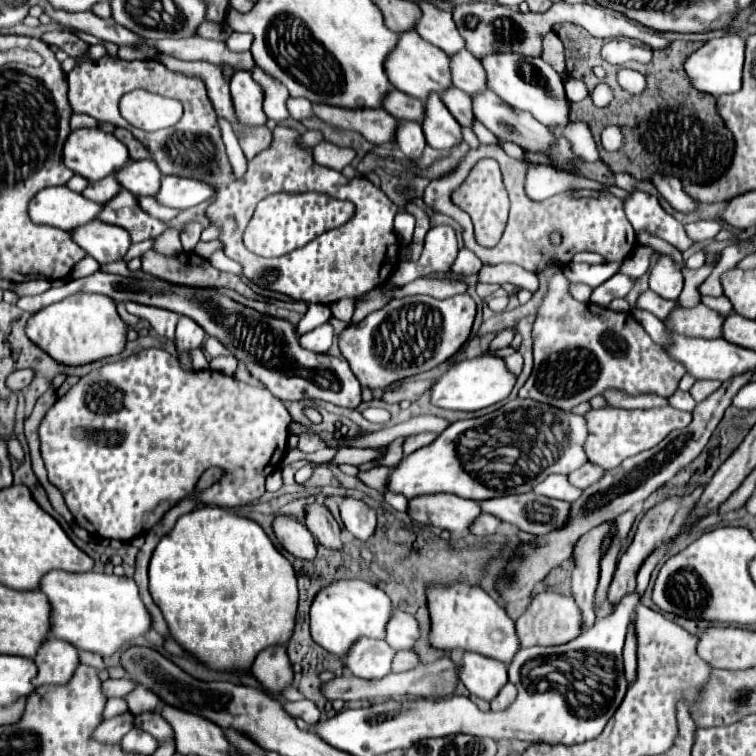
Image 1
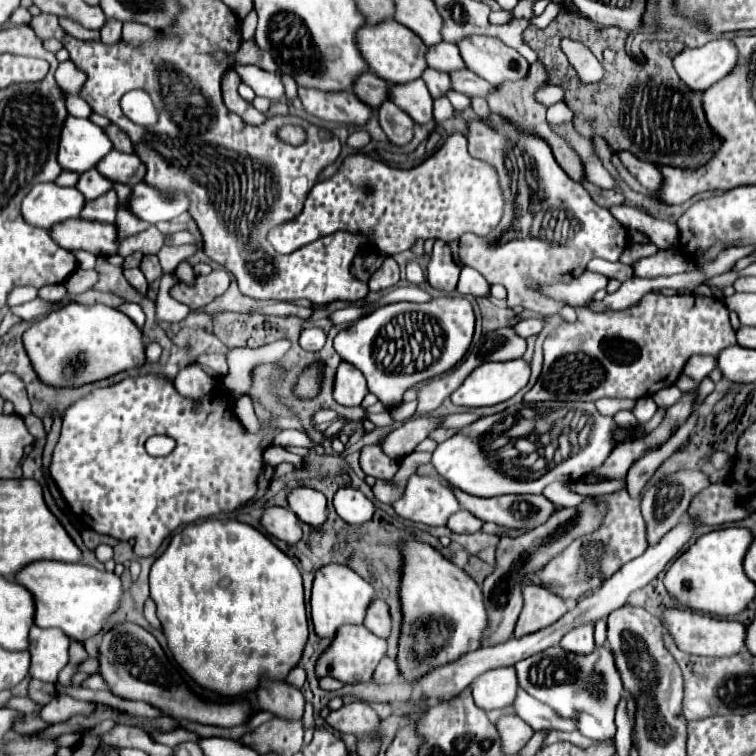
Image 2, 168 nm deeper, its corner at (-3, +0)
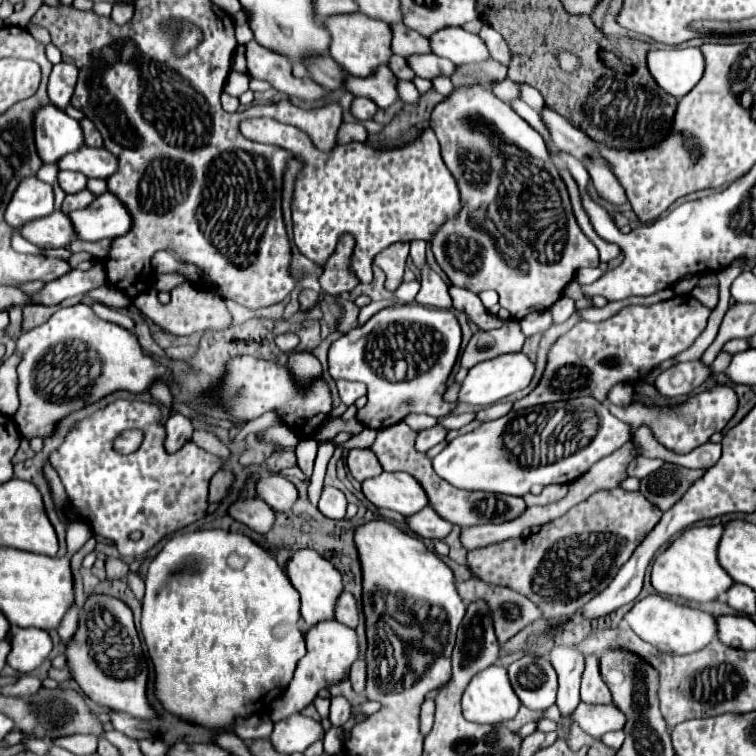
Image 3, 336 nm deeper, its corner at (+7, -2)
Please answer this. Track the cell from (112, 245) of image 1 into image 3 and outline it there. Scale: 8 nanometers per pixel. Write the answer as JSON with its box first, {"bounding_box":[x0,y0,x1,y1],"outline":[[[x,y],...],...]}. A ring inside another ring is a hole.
{"bounding_box":[19,211,75,249],"outline":[[[59,211],[25,223],[19,229],[19,233],[41,249],[57,249],[57,247],[65,247],[67,243],[75,241],[73,225],[69,223],[67,215]]]}

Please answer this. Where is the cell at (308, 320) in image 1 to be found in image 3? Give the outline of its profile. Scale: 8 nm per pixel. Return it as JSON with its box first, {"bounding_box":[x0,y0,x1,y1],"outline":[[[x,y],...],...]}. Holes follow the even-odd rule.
{"bounding_box":[359,299,397,325],"outline":[[[385,299],[385,301],[377,301],[377,303],[369,303],[369,305],[363,307],[361,313],[359,313],[359,325],[367,323],[377,311],[381,311],[381,309],[385,309],[385,307],[393,307],[393,305],[397,305],[397,303],[395,303],[395,301],[389,301],[389,299]]]}

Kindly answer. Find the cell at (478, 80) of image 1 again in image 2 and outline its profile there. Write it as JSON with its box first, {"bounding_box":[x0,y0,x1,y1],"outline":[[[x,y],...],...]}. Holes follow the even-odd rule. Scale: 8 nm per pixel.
{"bounding_box":[427,43,467,73],"outline":[[[439,43],[429,47],[427,51],[427,63],[431,65],[431,69],[441,71],[441,73],[453,73],[453,71],[463,71],[467,69],[459,47],[451,45],[451,43]]]}

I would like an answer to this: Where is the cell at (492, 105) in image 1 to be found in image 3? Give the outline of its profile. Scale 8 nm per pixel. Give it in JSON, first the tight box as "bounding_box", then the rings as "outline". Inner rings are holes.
{"bounding_box":[405,53,455,79],"outline":[[[423,53],[423,55],[409,55],[405,59],[409,63],[409,67],[413,69],[413,73],[417,73],[417,77],[423,79],[433,79],[437,75],[447,75],[451,77],[451,73],[455,71],[455,65],[449,59],[437,57],[433,53]]]}

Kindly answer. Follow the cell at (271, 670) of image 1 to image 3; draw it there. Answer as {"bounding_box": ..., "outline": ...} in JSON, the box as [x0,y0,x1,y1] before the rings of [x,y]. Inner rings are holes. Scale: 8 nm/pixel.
{"bounding_box":[269,715,325,755],"outline":[[[295,715],[289,719],[277,721],[269,741],[275,751],[293,755],[293,753],[303,753],[309,745],[321,741],[323,735],[325,731],[319,721],[305,715]]]}

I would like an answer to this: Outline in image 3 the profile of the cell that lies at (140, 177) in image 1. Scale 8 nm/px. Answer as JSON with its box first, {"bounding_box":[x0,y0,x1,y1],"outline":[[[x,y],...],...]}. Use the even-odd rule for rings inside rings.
{"bounding_box":[57,145,117,179],"outline":[[[83,145],[77,151],[59,159],[57,167],[67,169],[67,171],[77,171],[87,177],[107,179],[109,175],[113,175],[117,171],[117,157],[113,157],[113,153],[109,153],[103,147],[97,149],[97,147]]]}

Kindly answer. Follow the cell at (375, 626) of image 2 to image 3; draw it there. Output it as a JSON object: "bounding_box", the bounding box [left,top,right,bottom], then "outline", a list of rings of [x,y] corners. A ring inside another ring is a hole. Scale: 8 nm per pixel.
{"bounding_box":[335,591,359,627],"outline":[[[343,591],[337,599],[337,605],[335,605],[335,619],[347,627],[357,627],[359,623],[359,611],[357,611],[357,605],[355,605],[355,597],[347,591]]]}

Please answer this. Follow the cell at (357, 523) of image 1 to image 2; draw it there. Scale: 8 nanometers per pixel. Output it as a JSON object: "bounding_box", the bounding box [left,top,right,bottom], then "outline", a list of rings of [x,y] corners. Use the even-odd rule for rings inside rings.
{"bounding_box":[333,487,375,525],"outline":[[[351,487],[339,489],[335,493],[333,505],[337,515],[349,525],[363,525],[371,521],[375,513],[375,505],[359,489],[351,489]]]}

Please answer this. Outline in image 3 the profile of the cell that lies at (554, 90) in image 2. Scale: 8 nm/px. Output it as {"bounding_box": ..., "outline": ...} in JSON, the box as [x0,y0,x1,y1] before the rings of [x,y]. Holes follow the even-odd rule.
{"bounding_box":[491,79,519,101],"outline":[[[501,79],[501,81],[491,83],[491,91],[493,91],[497,97],[501,97],[503,101],[513,99],[513,97],[519,97],[517,85],[515,85],[511,79]]]}

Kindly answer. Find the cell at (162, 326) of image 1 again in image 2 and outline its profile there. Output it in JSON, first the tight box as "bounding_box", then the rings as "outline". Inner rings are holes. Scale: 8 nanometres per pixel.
{"bounding_box":[119,303,145,327],"outline":[[[123,303],[119,309],[121,309],[123,313],[127,313],[127,317],[129,317],[137,327],[143,327],[143,323],[145,323],[145,313],[143,313],[143,309],[141,309],[137,303]]]}

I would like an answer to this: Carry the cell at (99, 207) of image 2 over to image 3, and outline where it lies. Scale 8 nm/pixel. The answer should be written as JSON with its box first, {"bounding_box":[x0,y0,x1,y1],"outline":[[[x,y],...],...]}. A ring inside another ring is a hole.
{"bounding_box":[63,189,95,213],"outline":[[[89,189],[77,191],[73,195],[65,195],[65,199],[63,199],[63,213],[75,211],[75,209],[85,209],[93,199],[95,199],[95,195]]]}

